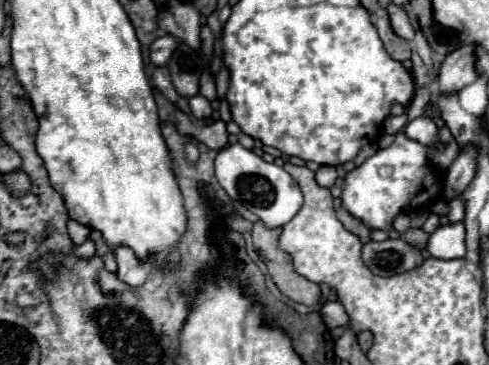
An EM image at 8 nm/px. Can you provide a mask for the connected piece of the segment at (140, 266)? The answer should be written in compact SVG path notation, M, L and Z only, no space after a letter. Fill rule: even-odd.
M119 245L115 247L115 257L117 257L117 275L121 281L125 281L131 287L139 287L145 283L147 275L151 273L151 269L157 263L157 257L147 257L145 261L137 259L137 255L127 247L127 245Z

